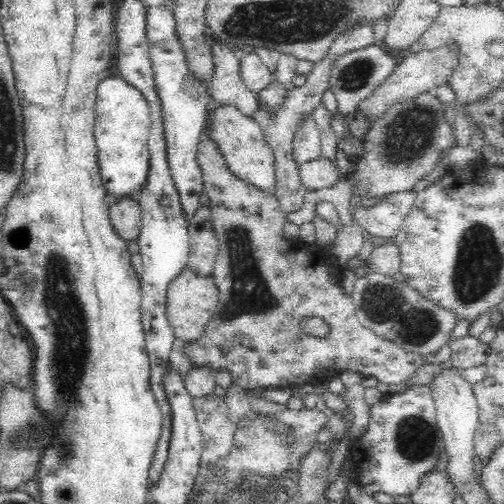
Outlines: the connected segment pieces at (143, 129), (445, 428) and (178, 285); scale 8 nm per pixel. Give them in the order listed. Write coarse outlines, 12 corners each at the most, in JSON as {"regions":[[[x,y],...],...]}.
{"regions":[[[121,77],[98,84],[97,159],[111,199],[150,168],[149,104]],[[455,367],[429,385],[456,497],[474,474],[478,403]],[[186,267],[167,290],[175,338],[202,337],[216,310],[213,275]]]}

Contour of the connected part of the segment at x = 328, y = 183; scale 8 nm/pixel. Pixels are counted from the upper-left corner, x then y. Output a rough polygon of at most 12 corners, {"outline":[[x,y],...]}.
{"outline":[[321,154],[299,165],[307,191],[329,188],[343,177]]}

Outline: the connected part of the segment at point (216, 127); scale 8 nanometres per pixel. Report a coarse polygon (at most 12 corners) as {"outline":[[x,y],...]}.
{"outline":[[218,106],[210,135],[230,170],[267,193],[275,158],[262,128]]}

